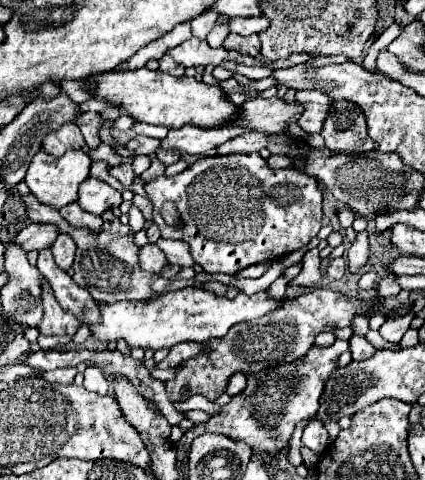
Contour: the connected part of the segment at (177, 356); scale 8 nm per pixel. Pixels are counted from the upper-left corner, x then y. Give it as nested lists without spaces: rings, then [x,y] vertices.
[[[180,343],[180,345],[174,345],[174,349],[170,349],[167,357],[158,363],[158,367],[161,369],[167,367],[175,367],[180,363],[184,363],[186,359],[192,359],[192,357],[198,357],[206,351],[204,345],[194,345],[194,343]]]

